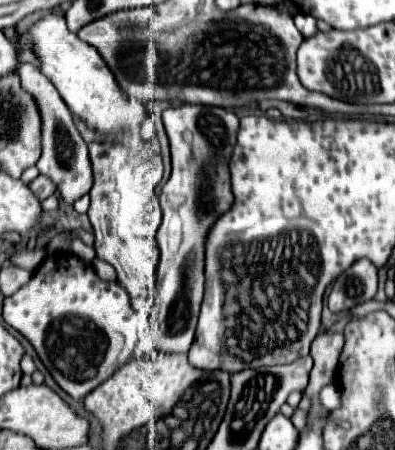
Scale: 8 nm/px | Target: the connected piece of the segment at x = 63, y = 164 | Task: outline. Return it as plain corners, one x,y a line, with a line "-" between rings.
21,64
19,76
21,76
21,86
31,96
35,96
35,100
39,104
41,120
43,120
43,154
37,162
37,170
39,170
39,174
47,176
57,186
57,194
59,194
59,200
63,204
73,204
83,194
87,194
89,188
93,186
87,144
81,138
81,134
77,132
73,118
71,118
71,112
65,106
65,102
61,100
59,92
53,88
53,84
49,80
45,80
45,76
41,76
39,68
33,64

